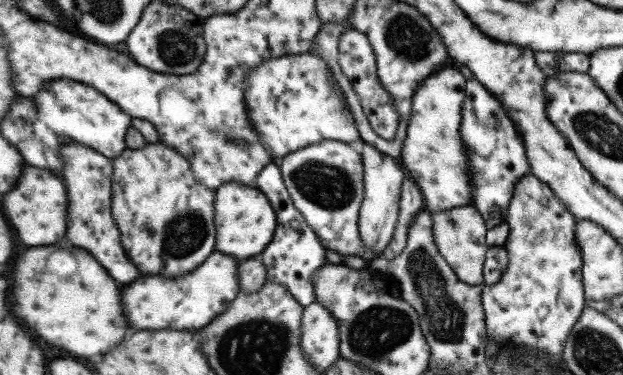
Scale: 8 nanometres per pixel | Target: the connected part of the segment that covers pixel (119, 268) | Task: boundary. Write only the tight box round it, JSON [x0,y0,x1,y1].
[59,145,139,285]

